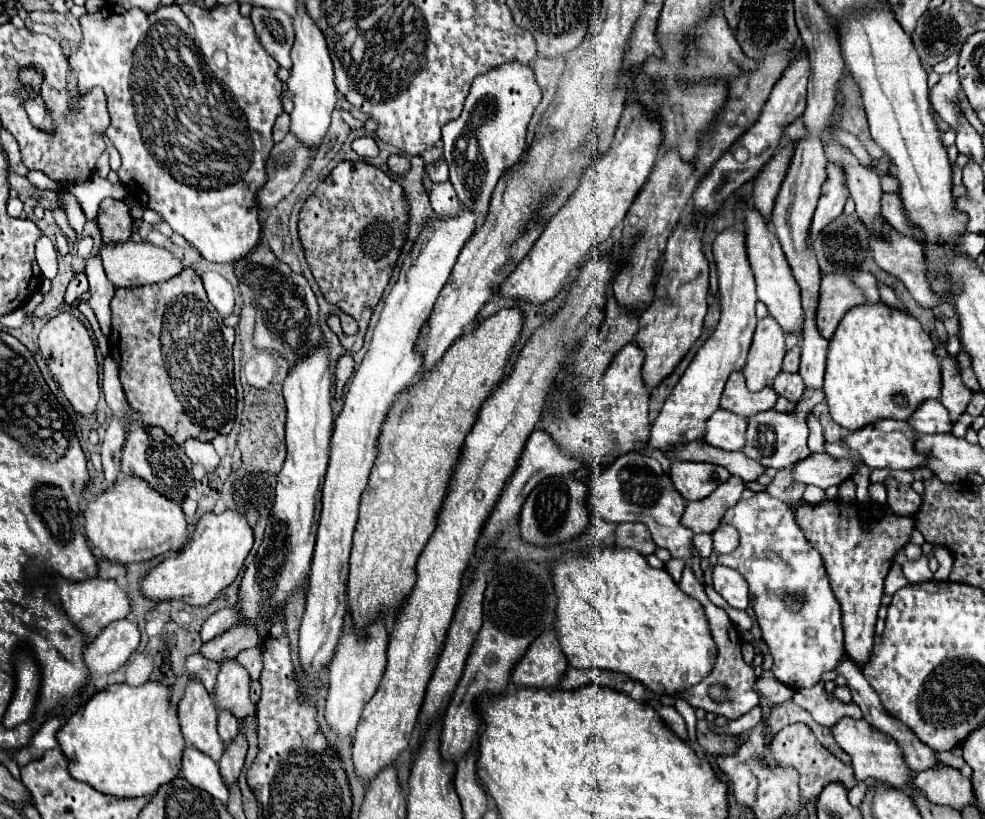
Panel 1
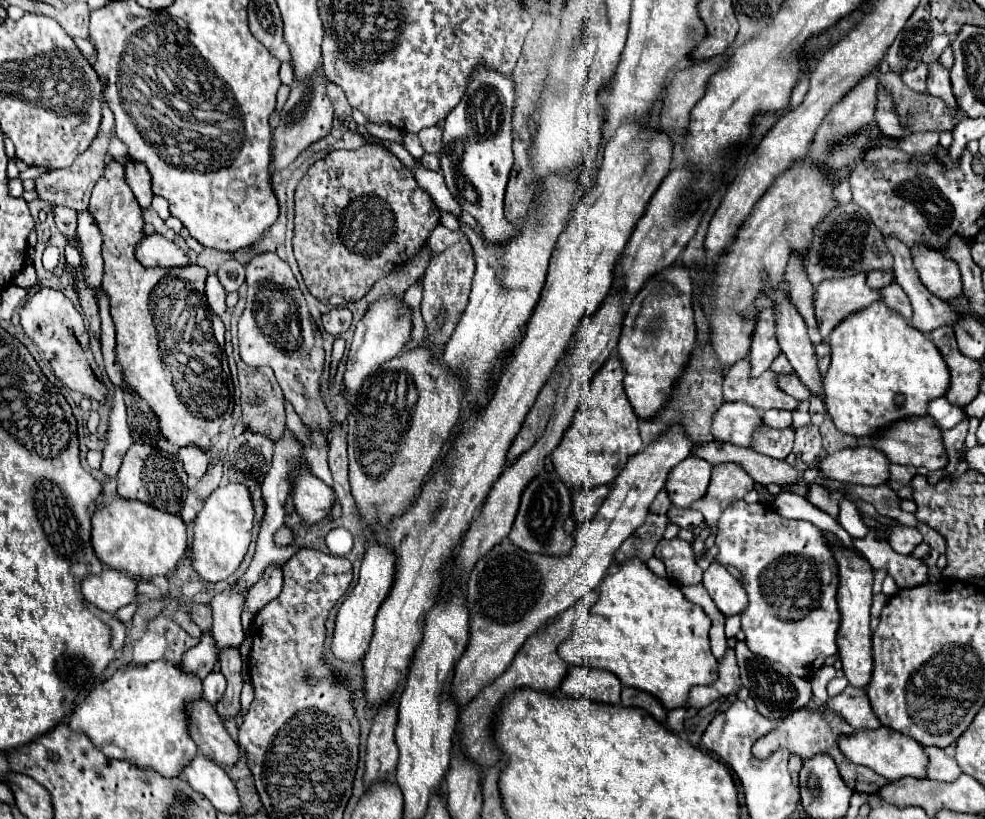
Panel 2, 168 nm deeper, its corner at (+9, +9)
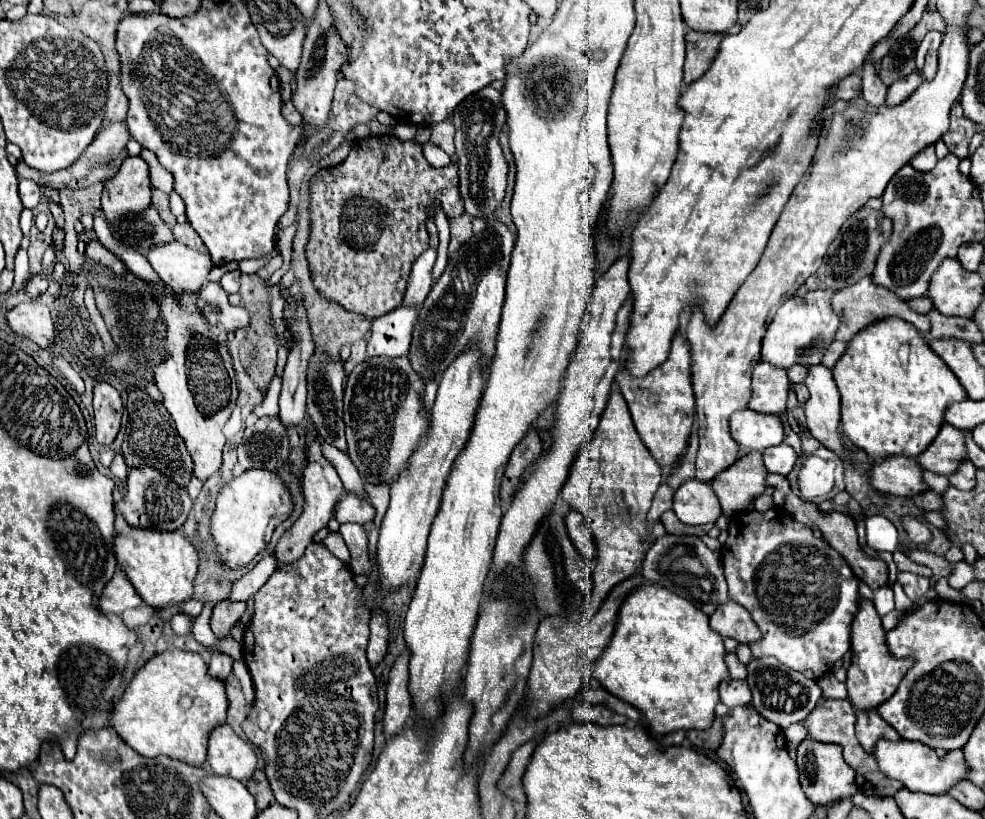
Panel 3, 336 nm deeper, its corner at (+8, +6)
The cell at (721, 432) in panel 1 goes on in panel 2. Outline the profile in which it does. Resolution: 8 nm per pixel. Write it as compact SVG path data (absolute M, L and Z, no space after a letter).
M724 402L712 416L710 434L720 442L750 446L754 428L762 422L758 410L744 402Z

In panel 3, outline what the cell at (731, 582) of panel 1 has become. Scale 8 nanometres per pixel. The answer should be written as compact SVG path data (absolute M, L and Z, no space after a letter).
M727 601L711 615L711 629L715 629L721 637L731 637L739 643L751 645L759 641L761 633L747 609L743 609L735 601Z

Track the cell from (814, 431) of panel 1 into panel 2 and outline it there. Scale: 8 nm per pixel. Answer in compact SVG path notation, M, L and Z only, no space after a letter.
M738 360L724 372L724 400L746 402L756 410L786 408L790 412L794 412L800 404L778 388L776 374L772 370L766 370L758 378L750 378L748 360Z

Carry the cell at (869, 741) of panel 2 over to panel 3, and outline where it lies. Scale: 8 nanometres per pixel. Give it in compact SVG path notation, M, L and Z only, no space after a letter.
M879 741L875 747L875 759L879 763L879 769L887 775L893 777L897 781L901 781L909 791L921 791L921 793L929 793L929 795L939 795L939 793L949 793L951 787L955 787L959 781L967 779L969 767L963 759L963 751L955 749L949 751L943 759L937 757L937 753L919 743L919 741Z

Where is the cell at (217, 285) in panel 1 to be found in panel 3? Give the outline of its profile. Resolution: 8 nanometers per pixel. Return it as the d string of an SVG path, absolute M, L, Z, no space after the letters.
M205 283L197 297L197 307L209 325L223 331L237 331L249 327L249 311L243 305L231 305L225 289L219 283Z

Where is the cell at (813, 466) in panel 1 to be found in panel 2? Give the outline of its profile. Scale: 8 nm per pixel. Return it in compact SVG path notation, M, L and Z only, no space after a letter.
M870 446L844 448L828 454L818 470L822 476L862 486L878 486L888 482L888 460L886 456Z

